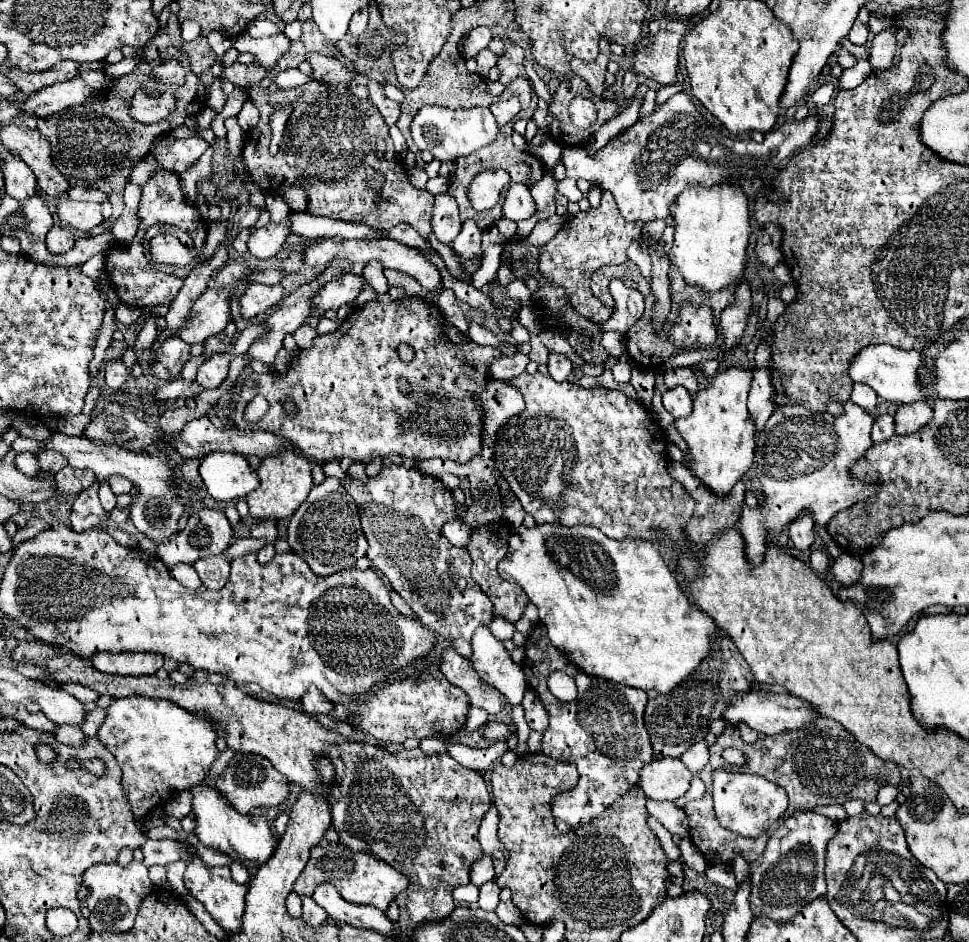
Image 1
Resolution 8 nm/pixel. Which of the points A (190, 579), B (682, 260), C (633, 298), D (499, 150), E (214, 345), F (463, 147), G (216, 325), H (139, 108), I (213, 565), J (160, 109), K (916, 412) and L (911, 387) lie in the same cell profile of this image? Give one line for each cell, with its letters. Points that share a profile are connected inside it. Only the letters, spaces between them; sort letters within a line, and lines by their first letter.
A
B
C
D
E
F
G
H J
I
K
L

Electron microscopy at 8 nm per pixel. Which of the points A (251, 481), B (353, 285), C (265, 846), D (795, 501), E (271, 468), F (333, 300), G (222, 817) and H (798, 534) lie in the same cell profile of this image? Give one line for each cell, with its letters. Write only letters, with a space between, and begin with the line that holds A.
A
B F
C G
D
E
H

